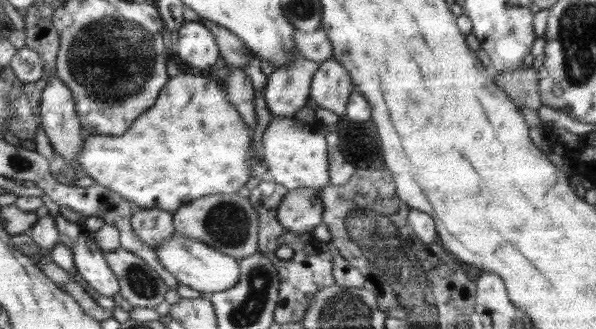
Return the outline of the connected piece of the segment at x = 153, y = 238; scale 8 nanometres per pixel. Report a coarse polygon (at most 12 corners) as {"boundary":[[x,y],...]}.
{"boundary":[[158,208],[132,214],[131,227],[155,248],[174,232],[173,214]]}

